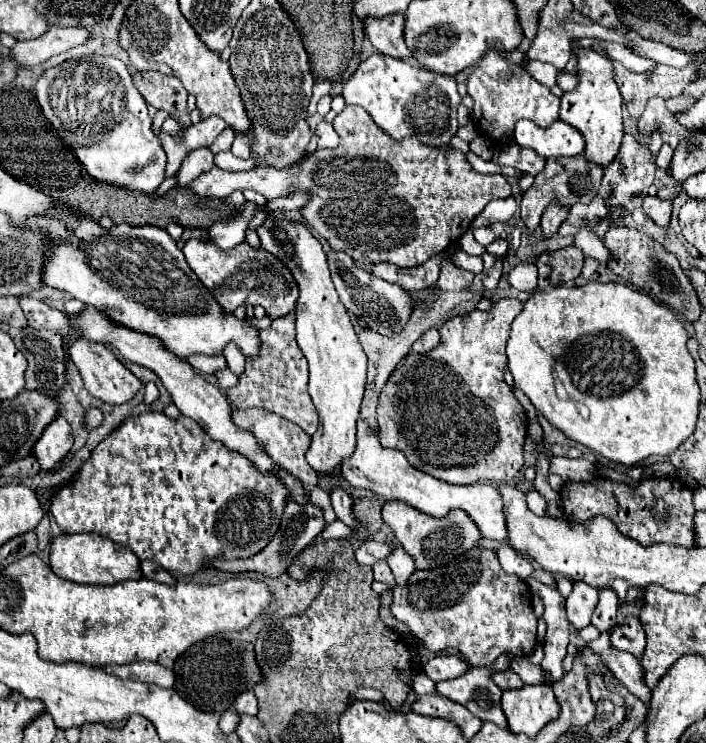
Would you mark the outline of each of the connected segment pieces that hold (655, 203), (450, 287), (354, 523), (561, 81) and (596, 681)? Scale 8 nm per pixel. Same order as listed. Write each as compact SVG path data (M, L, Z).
M647 195L643 199L643 209L645 213L659 225L659 227L667 227L669 219L671 219L671 201L663 201L657 195L651 197Z
M445 261L443 269L439 271L439 281L437 281L437 289L441 291L465 291L471 281L473 281L473 273L459 269L453 261Z
M337 487L331 493L331 503L337 513L337 519L341 519L345 525L349 525L353 529L361 529L361 521L353 515L353 499L343 487Z
M559 71L559 73L557 73L557 85L559 85L563 91L573 91L573 89L579 85L579 77L577 77L577 73Z
M595 675L591 681L589 681L589 691L591 691L591 697L593 697L593 701L597 703L599 699L603 699L603 697L607 697L607 687L605 687L605 683L603 683L603 677L601 675Z

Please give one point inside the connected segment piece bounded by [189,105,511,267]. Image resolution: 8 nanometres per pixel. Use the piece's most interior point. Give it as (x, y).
(377, 200)

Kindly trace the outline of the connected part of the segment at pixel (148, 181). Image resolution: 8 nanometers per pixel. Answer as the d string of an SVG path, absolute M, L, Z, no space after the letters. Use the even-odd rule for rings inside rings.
M103 55L65 61L39 77L35 93L43 115L69 143L93 181L139 193L153 193L163 183L165 151L151 131L147 103L133 87L123 61Z

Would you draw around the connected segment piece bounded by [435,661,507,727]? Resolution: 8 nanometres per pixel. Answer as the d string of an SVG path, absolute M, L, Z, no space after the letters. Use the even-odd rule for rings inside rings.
M499 661L495 665L483 667L471 667L465 675L449 681L437 683L437 695L443 695L455 703L461 703L467 707L475 717L481 721L491 721L499 727L507 727L505 715L501 711L501 689L491 681L491 675L495 671L501 671L503 667Z

